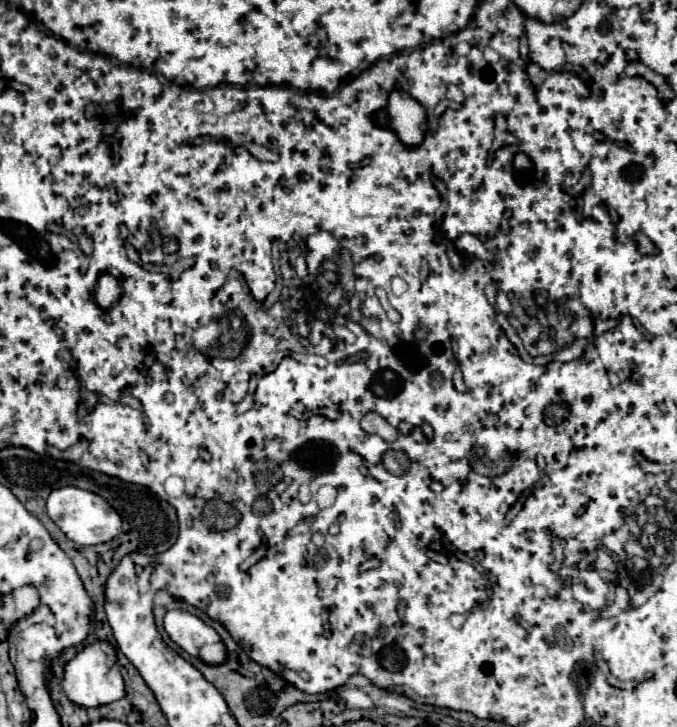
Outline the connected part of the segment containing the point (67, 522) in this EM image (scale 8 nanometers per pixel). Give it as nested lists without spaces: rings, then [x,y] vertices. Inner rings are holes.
[[[80,487],[54,489],[48,495],[46,509],[50,519],[62,529],[62,533],[78,545],[100,545],[112,541],[112,537],[116,537],[116,533],[120,533],[122,529],[122,521],[116,509],[112,509],[112,505],[108,505],[108,501],[98,493],[88,493]]]

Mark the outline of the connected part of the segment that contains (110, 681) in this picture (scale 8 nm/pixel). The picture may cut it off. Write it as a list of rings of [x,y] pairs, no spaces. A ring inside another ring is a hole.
[[[94,641],[92,645],[86,645],[82,651],[78,651],[66,665],[62,675],[62,689],[64,695],[82,707],[100,707],[106,703],[112,703],[120,697],[125,697],[124,681],[118,669],[118,661],[112,659],[100,641]]]

